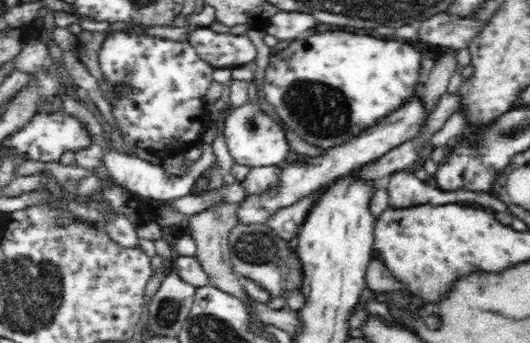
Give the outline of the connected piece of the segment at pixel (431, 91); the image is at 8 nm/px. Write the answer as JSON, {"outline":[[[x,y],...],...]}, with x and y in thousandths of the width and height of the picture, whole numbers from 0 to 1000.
{"outline":[[[849,143],[828,166],[811,201],[806,236],[792,254],[789,289],[796,294],[809,329],[825,312],[832,277],[843,265],[847,230],[858,213],[858,195],[864,187],[862,152],[864,146]]]}

